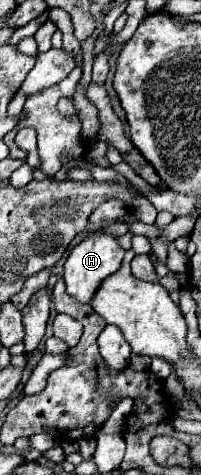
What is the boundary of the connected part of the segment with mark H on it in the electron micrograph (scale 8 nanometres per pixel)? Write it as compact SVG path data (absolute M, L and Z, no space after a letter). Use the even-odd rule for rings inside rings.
M98 235L98 237L88 237L84 241L80 241L68 255L66 263L64 263L64 281L66 281L66 293L70 297L74 297L80 305L90 305L92 303L92 295L98 291L100 283L116 273L122 265L124 259L124 249L116 243L114 237L110 235Z

